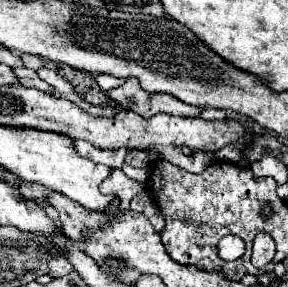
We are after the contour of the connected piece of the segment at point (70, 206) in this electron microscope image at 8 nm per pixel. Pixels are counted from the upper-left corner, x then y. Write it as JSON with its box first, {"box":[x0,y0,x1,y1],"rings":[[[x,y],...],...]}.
{"box":[50,192,104,242],"rings":[[[50,192],[50,204],[60,214],[60,224],[62,224],[64,234],[70,240],[74,240],[74,242],[80,242],[82,240],[82,230],[86,226],[88,228],[94,228],[100,222],[104,222],[104,216],[102,214],[98,214],[98,212],[86,212],[86,209],[80,206],[78,202],[62,196],[60,192]]]}

